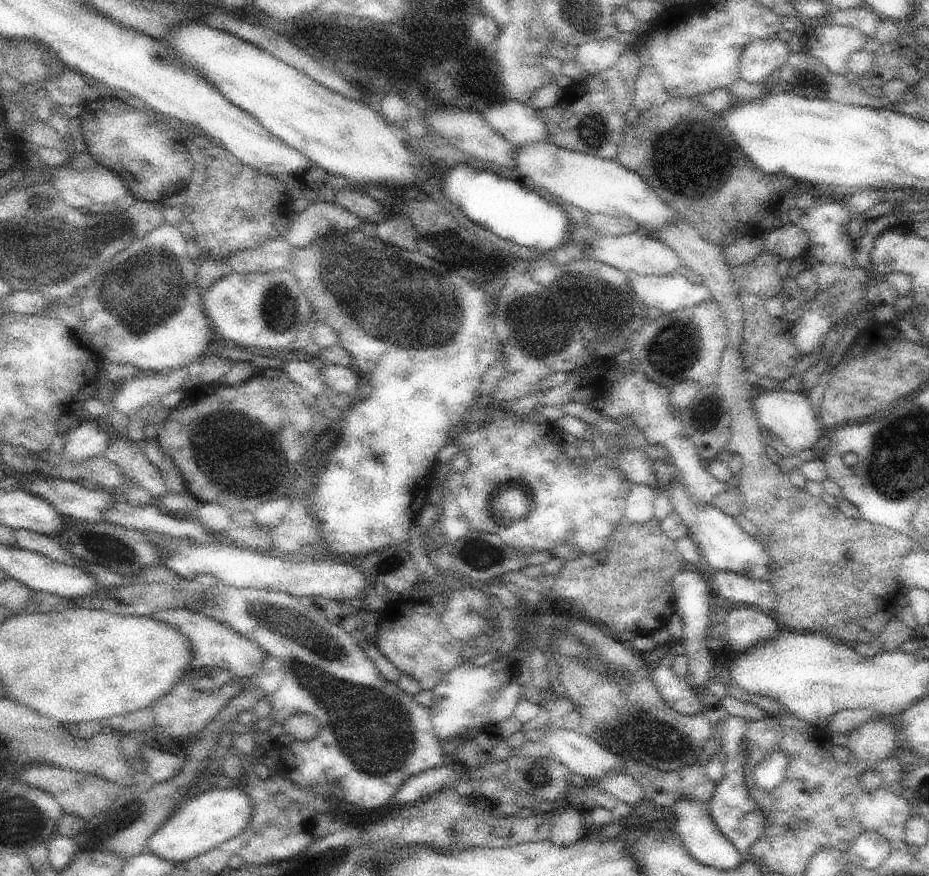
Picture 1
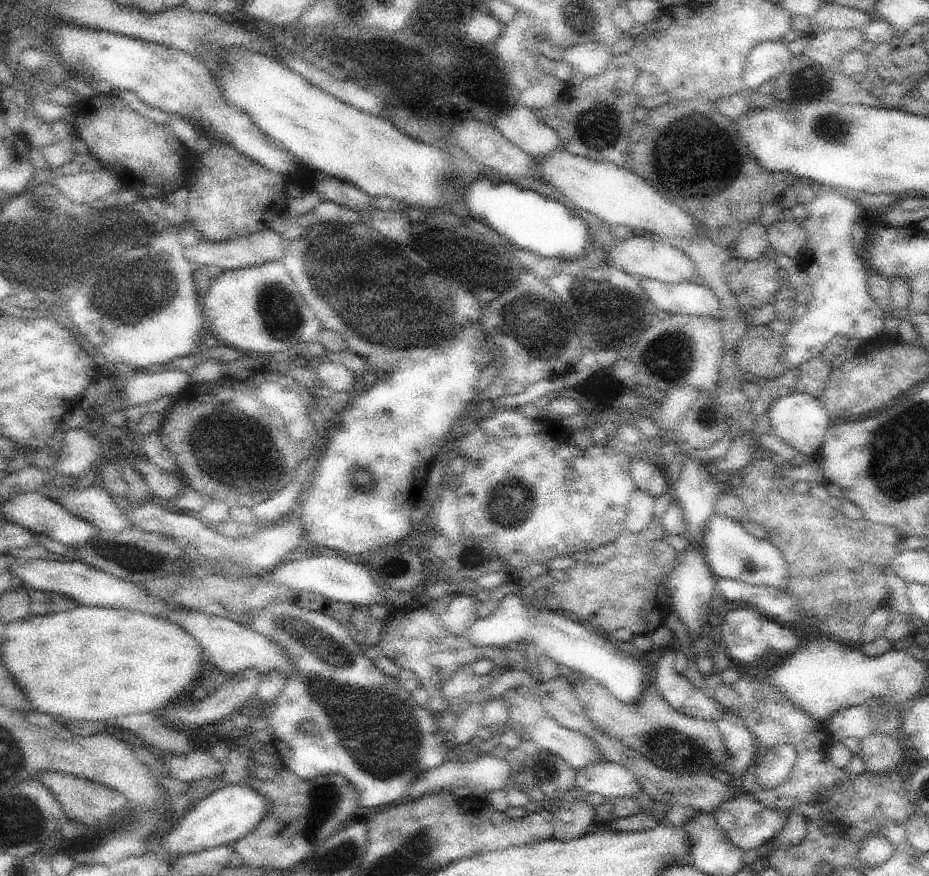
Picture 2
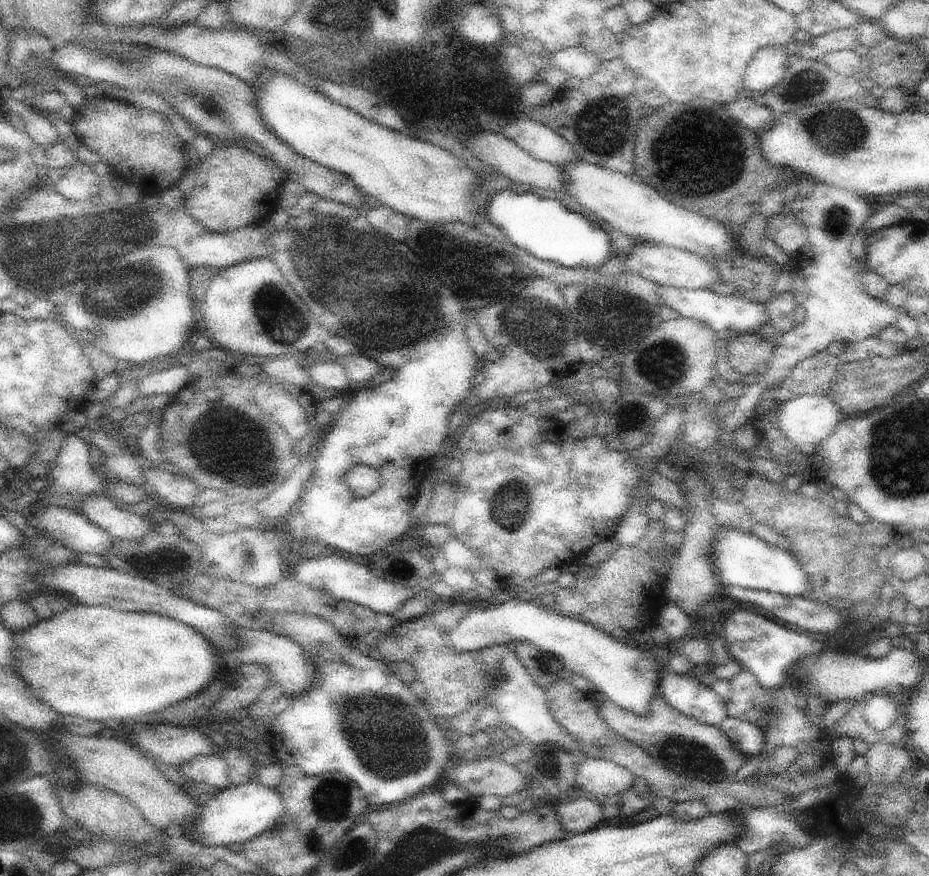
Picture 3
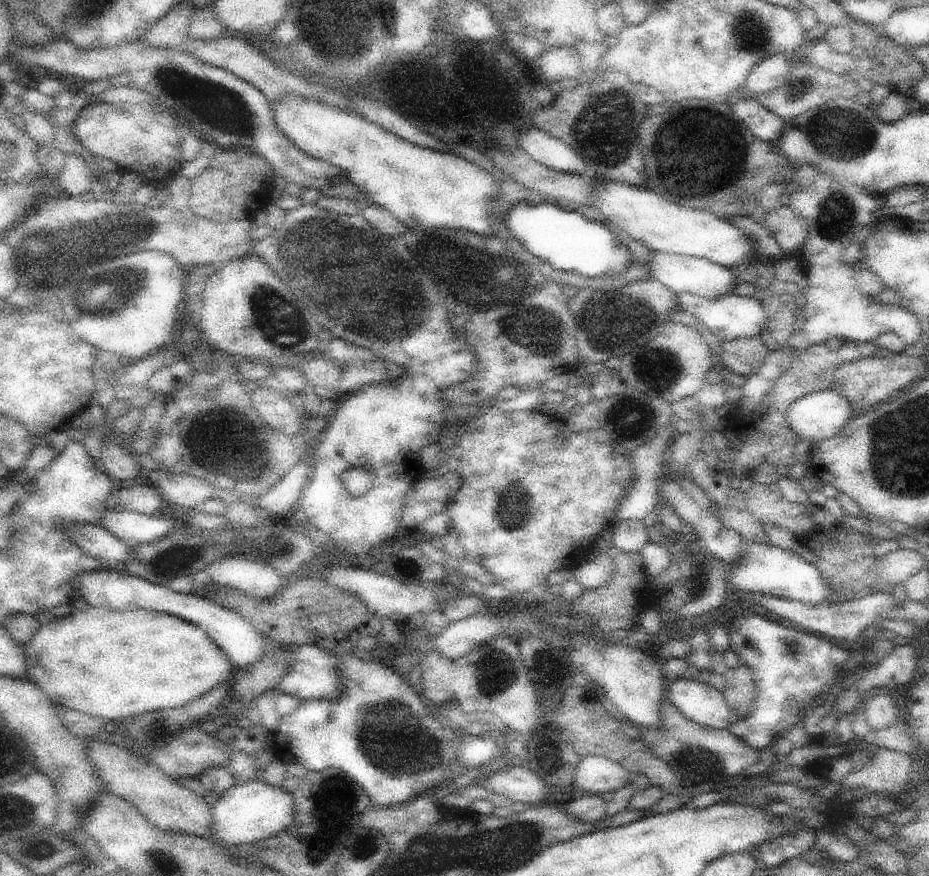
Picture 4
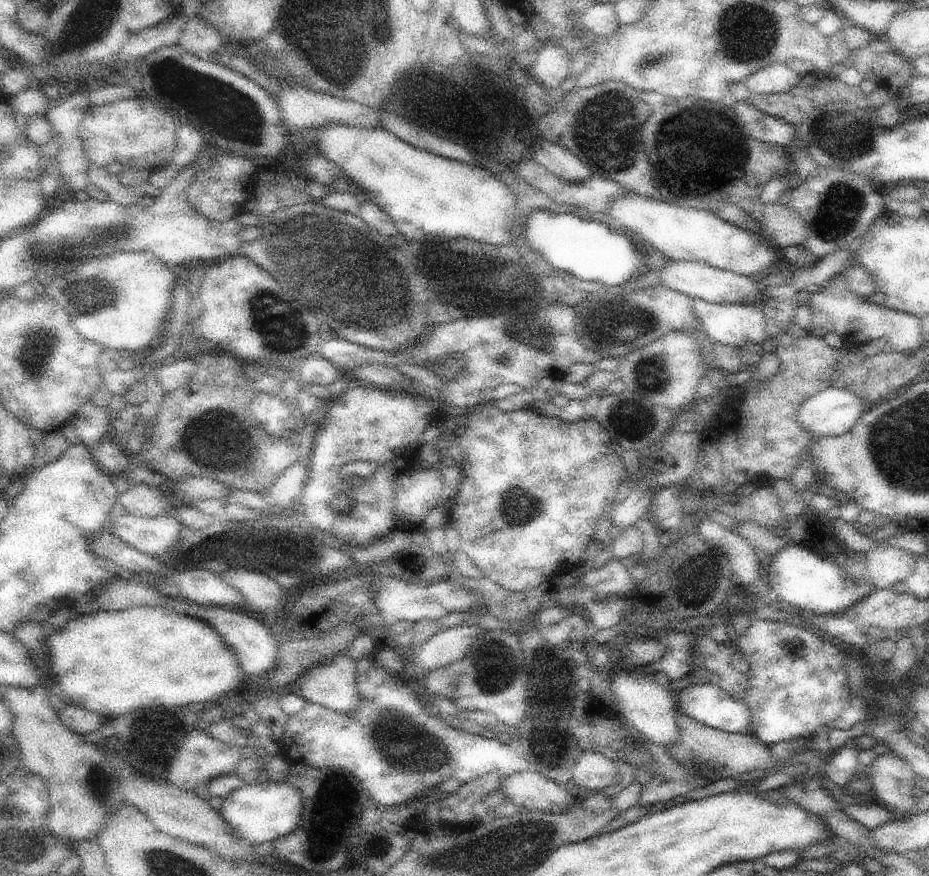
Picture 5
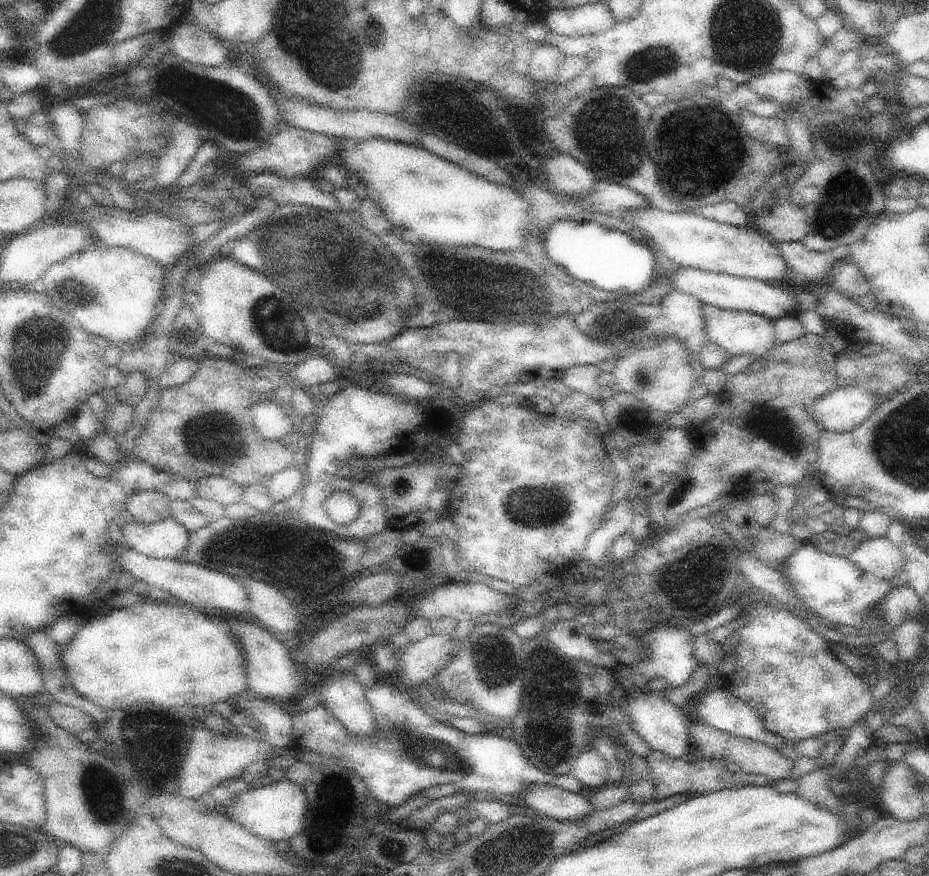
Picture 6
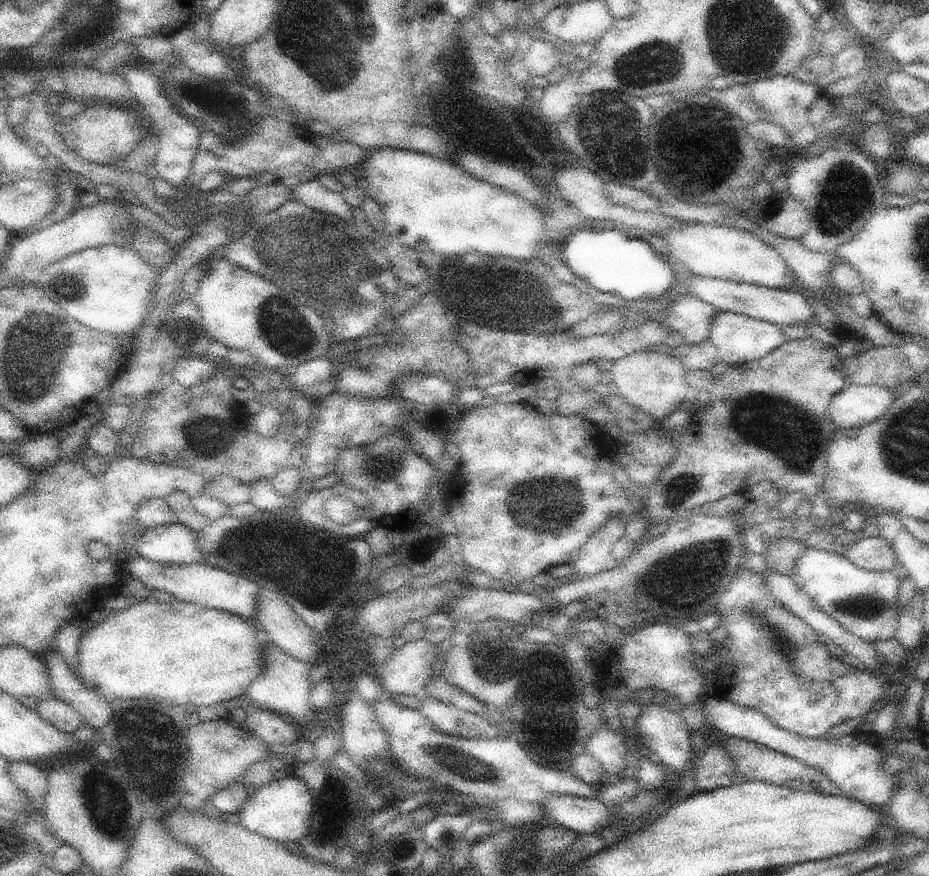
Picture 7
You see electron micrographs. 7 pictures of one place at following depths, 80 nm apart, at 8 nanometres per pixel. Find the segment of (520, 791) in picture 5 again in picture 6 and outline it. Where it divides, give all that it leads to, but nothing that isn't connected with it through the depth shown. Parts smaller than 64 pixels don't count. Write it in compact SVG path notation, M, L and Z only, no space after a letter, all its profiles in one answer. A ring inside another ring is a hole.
M550 784L528 786L522 794L527 809L544 812L548 818L582 822L584 816L590 816L594 806L590 804L587 794L576 794Z

